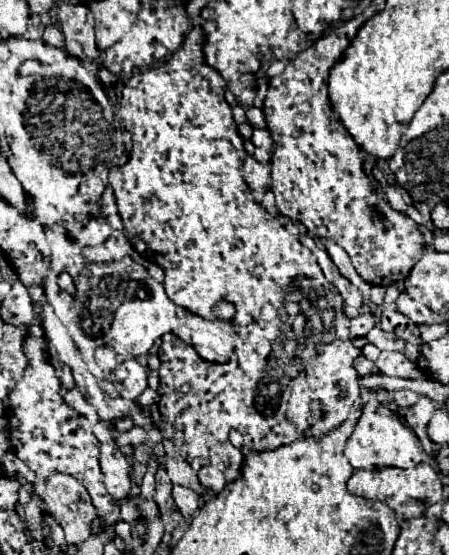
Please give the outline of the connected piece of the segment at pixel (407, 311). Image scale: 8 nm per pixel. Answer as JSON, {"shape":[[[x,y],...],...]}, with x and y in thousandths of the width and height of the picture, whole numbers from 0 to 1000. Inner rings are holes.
{"shape":[[[893,528],[893,535],[880,542],[884,560],[893,560],[902,571],[911,571],[922,582],[927,580],[962,580],[962,568],[953,569],[955,555],[938,546],[924,546],[906,535],[906,528]]]}

